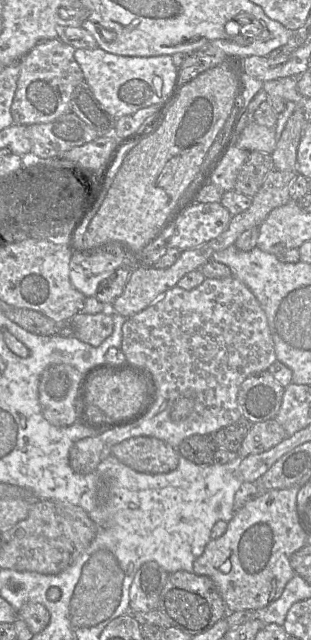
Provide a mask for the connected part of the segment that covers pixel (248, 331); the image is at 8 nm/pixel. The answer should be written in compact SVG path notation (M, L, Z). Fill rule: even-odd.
M234 276L224 279L206 278L200 286L190 291L184 290L179 286L169 289L155 303L126 319L122 326L121 350L124 353L128 363L145 370L151 375L157 391L156 402L149 413L140 420L126 426L100 432L100 434L96 436L86 437L74 443L69 451L69 464L71 469L77 474L86 475L95 471L100 462L111 455L111 448L114 445L129 438L140 436L154 437L170 444L173 448L177 449L179 444L189 436L196 434L211 435L217 432L219 429L237 422L243 417L237 402L237 395L241 384L250 375L268 370L269 367L277 360L274 343L265 312L263 311L259 301L254 296L252 291Z

